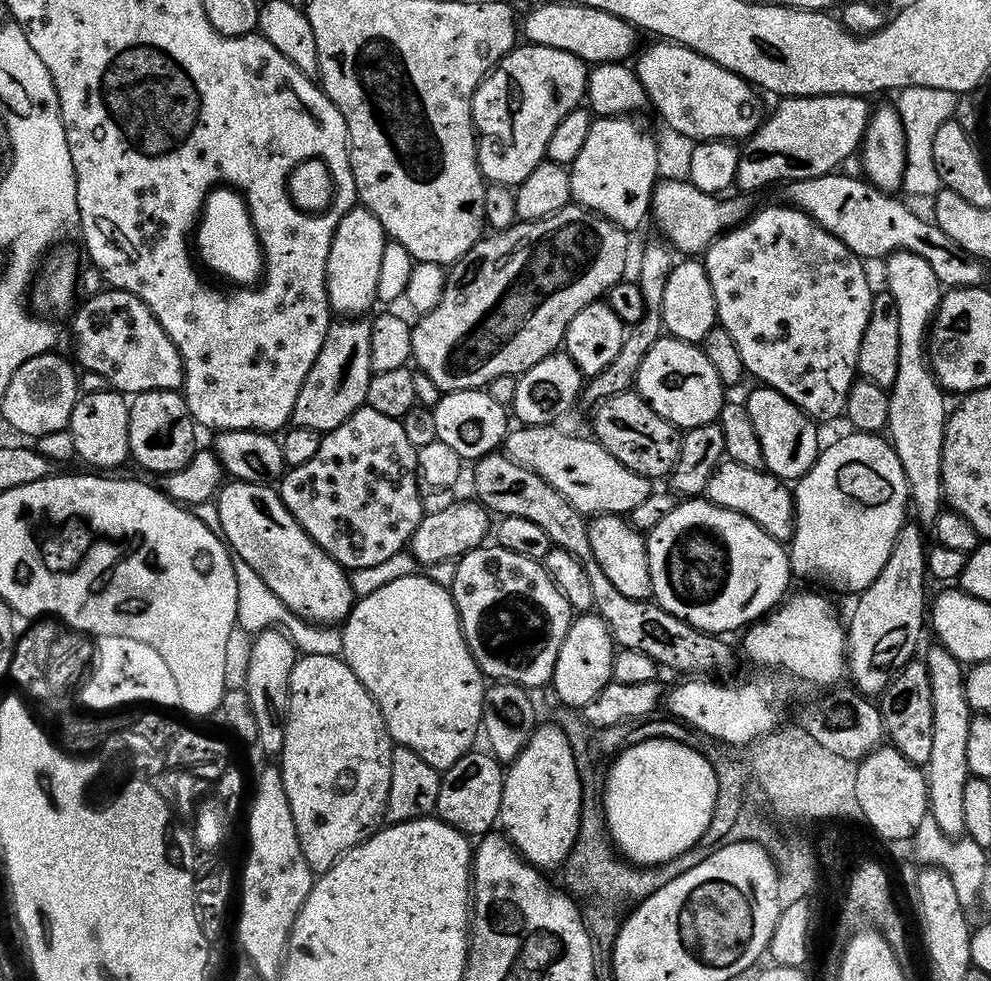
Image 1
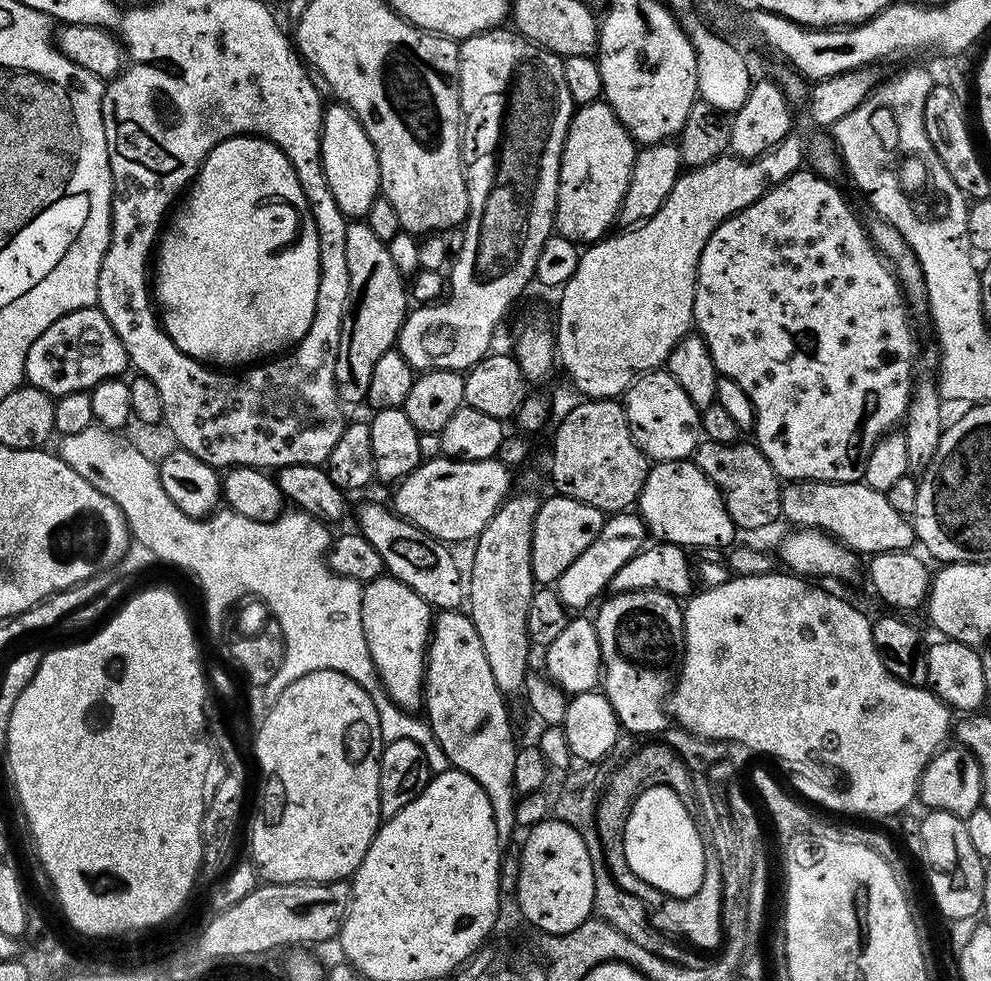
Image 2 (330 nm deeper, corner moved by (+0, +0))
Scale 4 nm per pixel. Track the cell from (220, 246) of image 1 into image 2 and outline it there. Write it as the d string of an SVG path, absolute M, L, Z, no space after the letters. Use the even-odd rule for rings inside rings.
M232 136L210 150L183 200L184 205L180 209L177 207L171 213L159 237L158 251L154 256L154 296L158 301L158 312L162 317L164 330L174 342L174 346L178 346L178 350L209 366L248 366L253 362L263 361L273 354L291 349L304 337L306 330L310 330L310 322L314 318L318 298L320 259L318 258L318 230L308 209L302 182L298 182L298 174L290 158L286 158L286 154L278 150L278 146L259 136Z

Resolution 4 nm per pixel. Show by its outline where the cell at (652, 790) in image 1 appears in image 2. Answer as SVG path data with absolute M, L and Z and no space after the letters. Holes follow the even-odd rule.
M659 784L636 799L626 822L624 841L630 870L646 881L649 889L657 888L665 897L692 895L702 885L702 838L687 808L675 790Z

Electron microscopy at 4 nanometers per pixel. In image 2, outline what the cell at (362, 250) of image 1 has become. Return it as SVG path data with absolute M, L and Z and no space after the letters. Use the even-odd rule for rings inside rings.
M336 102L324 109L324 129L320 132L322 166L326 170L326 182L334 193L338 210L349 218L367 217L371 204L381 195L378 154L358 118L343 104Z

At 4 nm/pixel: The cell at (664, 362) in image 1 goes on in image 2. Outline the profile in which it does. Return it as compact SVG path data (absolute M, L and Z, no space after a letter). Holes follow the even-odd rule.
M653 370L637 376L622 397L624 413L630 426L634 442L641 448L649 461L686 460L695 453L701 439L701 409L686 398L686 390L674 382L666 370Z

